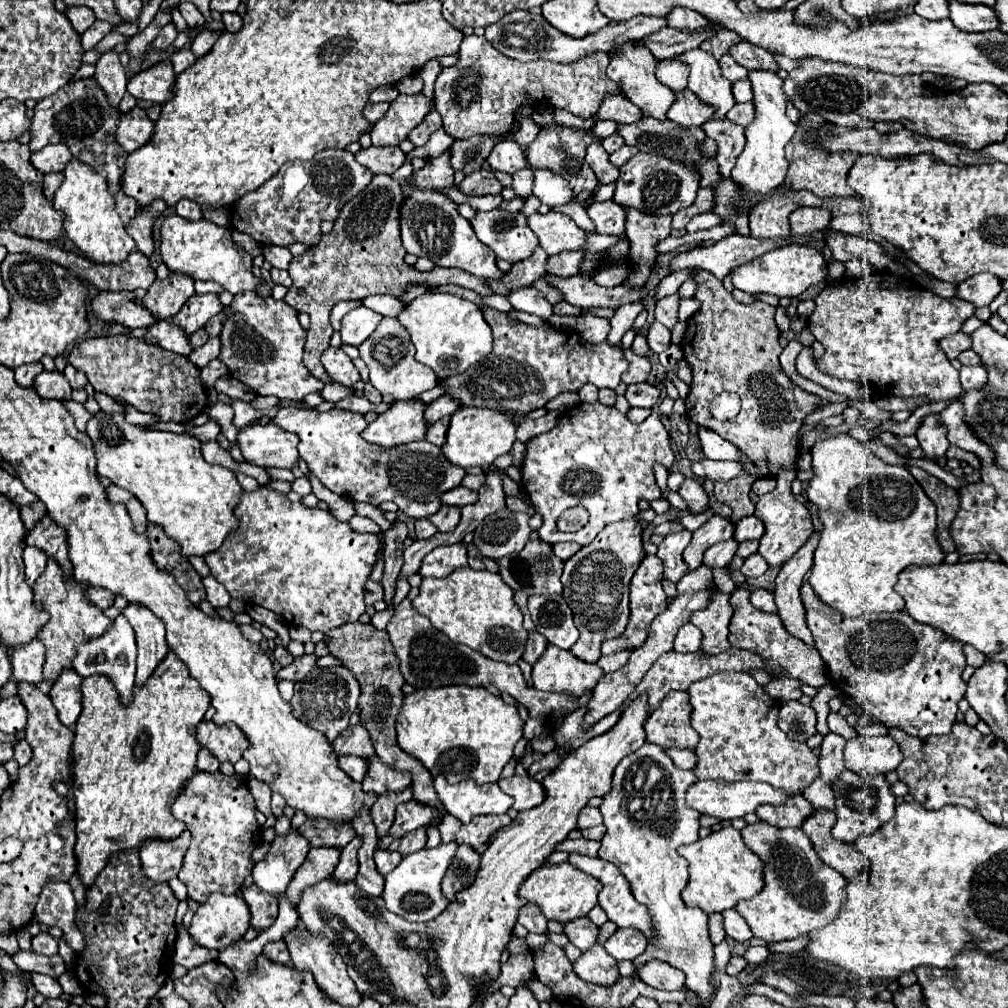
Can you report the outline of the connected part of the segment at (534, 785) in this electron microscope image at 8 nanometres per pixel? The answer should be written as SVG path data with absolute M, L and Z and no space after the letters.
M512 776L512 778L500 778L498 786L514 798L514 810L530 810L546 798L546 790L540 782L526 776Z

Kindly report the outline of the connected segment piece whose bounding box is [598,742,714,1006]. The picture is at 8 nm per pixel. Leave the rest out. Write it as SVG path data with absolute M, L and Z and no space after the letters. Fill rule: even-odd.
M646 742L638 752L632 752L630 756L622 758L622 762L614 770L612 778L612 790L602 798L600 812L604 816L604 826L606 834L602 838L602 846L598 856L604 860L610 860L620 868L620 872L626 876L630 882L630 890L634 898L648 906L652 914L652 926L658 932L658 942L645 950L642 956L633 960L635 973L633 978L637 978L637 970L652 958L666 960L668 964L680 968L686 974L686 988L694 990L702 1006L706 1006L706 1000L712 996L712 986L710 986L710 974L714 970L714 952L712 952L712 942L708 938L708 914L702 912L700 908L688 908L680 892L686 886L688 880L688 864L682 856L676 854L678 846L690 844L698 840L698 820L700 814L694 812L692 808L686 806L684 794L690 784L694 784L696 778L692 772L684 772L678 766L674 766L672 758L666 754L662 746ZM648 764L646 772L652 770L654 766L654 782L656 784L656 802L650 800L650 792L646 788L642 792L636 792L632 786L634 774ZM634 798L646 798L642 808L638 812L630 812L630 802Z

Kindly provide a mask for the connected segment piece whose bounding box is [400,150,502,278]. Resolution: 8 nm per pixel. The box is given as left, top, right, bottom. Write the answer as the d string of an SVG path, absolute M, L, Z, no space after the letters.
M450 150L442 152L438 158L426 160L424 168L412 172L410 192L400 204L400 232L402 244L408 254L426 256L436 266L460 268L480 278L498 278L502 272L496 268L496 256L482 244L466 218L456 210L456 202L442 194L444 188L454 186L454 168L450 168Z

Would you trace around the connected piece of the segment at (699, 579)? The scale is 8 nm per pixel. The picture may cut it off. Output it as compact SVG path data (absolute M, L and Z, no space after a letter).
M700 566L700 568L688 572L688 574L676 584L676 590L678 590L676 596L686 594L686 592L698 592L698 590L702 590L702 588L708 588L708 586L712 584L712 580L714 580L712 568Z

